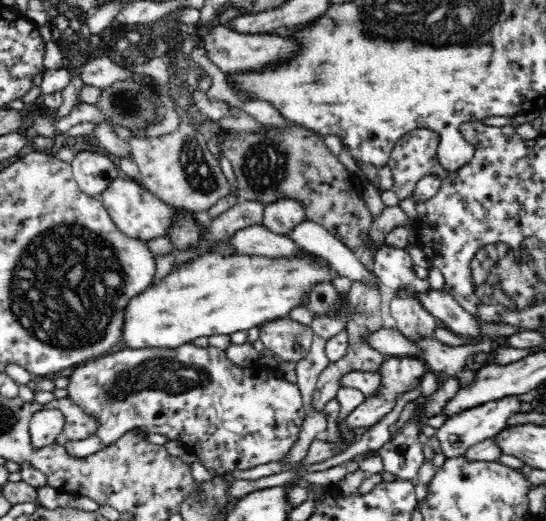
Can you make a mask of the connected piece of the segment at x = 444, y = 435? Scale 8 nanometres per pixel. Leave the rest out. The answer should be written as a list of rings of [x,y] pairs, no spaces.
[[[505,396],[504,398],[490,401],[460,412],[454,413],[451,417],[440,420],[437,423],[437,438],[441,444],[442,452],[446,458],[456,458],[466,454],[466,451],[474,444],[492,438],[502,431],[506,426],[506,420],[512,416],[512,412],[518,412],[520,400],[514,396]]]

